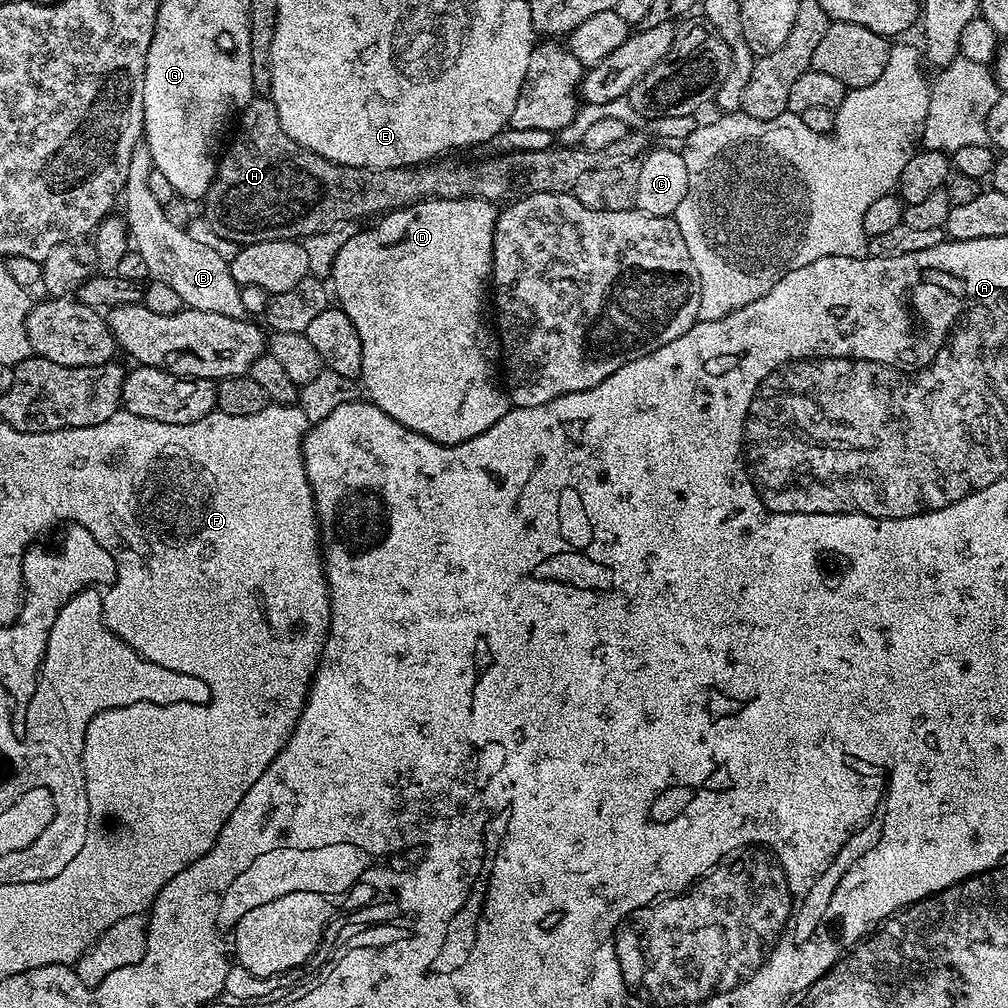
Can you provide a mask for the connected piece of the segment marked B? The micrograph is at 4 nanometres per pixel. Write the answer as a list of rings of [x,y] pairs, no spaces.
[[[138,146],[130,158],[130,170],[126,174],[122,193],[123,219],[130,229],[130,240],[135,250],[142,254],[151,275],[165,280],[182,298],[185,306],[198,310],[210,310],[210,314],[226,314],[226,318],[241,318],[245,315],[244,304],[240,301],[241,285],[234,282],[228,269],[228,261],[210,250],[210,246],[201,246],[195,238],[190,238],[187,227],[175,224],[168,217],[169,209],[154,198],[150,190],[150,174],[154,171],[150,150],[147,146]]]

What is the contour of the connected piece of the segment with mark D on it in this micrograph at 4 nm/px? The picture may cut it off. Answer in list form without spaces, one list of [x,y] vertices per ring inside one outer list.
[[[478,196],[461,200],[420,200],[406,208],[381,215],[373,228],[364,228],[353,236],[349,235],[334,258],[330,288],[334,293],[335,303],[350,318],[350,322],[354,322],[354,330],[358,330],[358,342],[362,342],[362,370],[359,379],[362,381],[363,391],[364,388],[368,391],[367,399],[390,414],[394,422],[439,444],[466,442],[482,434],[482,430],[490,430],[490,426],[494,426],[494,422],[498,422],[498,418],[502,418],[502,414],[506,414],[510,407],[508,393],[502,387],[502,376],[498,371],[498,344],[490,328],[488,333],[488,328],[484,325],[484,296],[486,300],[486,289],[492,274],[492,243],[497,215],[497,205]]]

